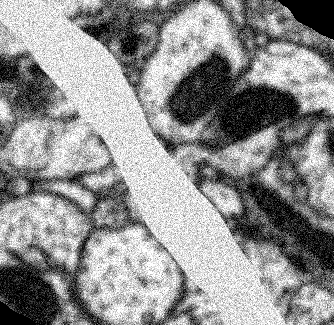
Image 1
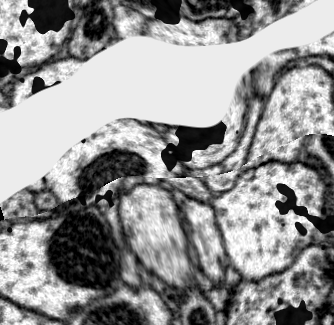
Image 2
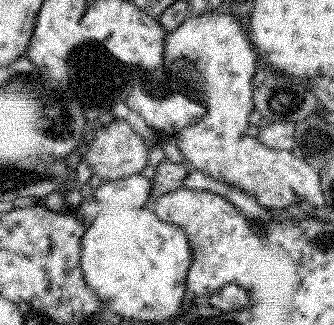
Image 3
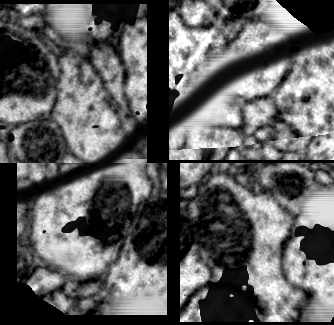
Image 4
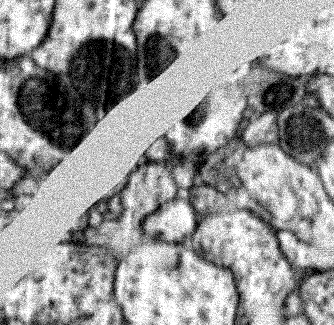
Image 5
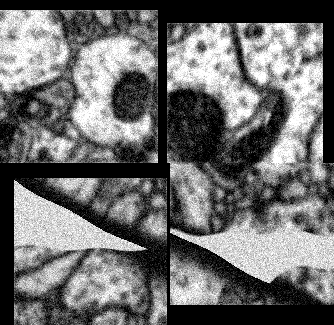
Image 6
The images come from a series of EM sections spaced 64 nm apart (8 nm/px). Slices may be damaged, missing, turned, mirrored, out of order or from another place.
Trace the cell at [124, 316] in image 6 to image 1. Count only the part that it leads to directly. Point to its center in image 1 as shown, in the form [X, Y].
[29, 254]

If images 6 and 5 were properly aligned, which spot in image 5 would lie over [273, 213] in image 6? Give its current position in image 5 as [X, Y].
[73, 257]

